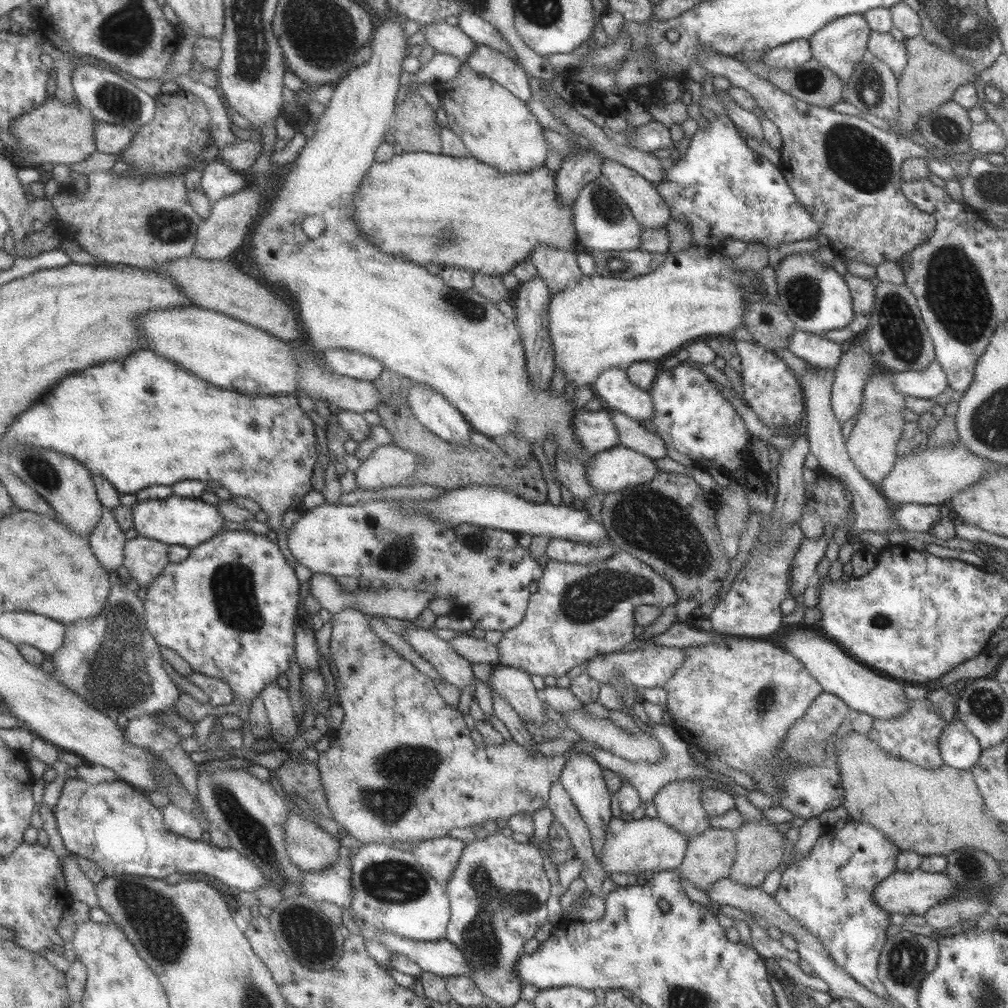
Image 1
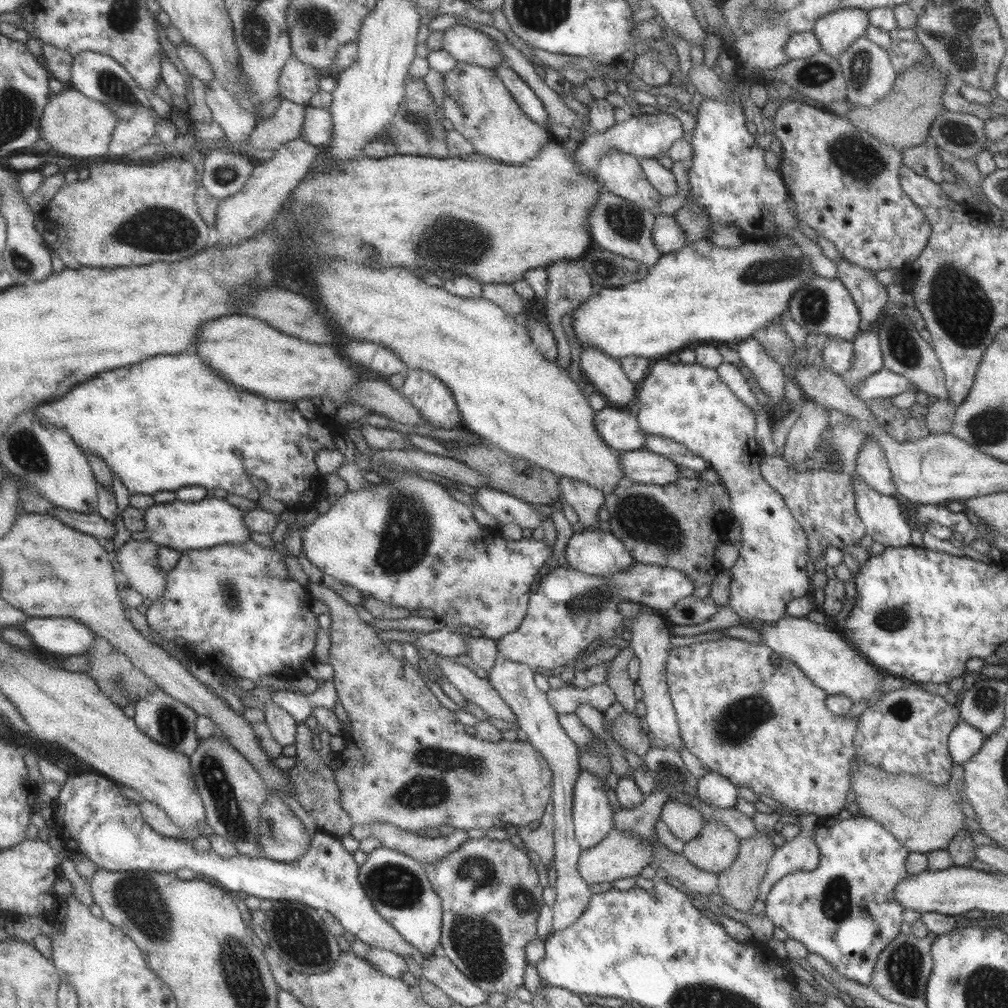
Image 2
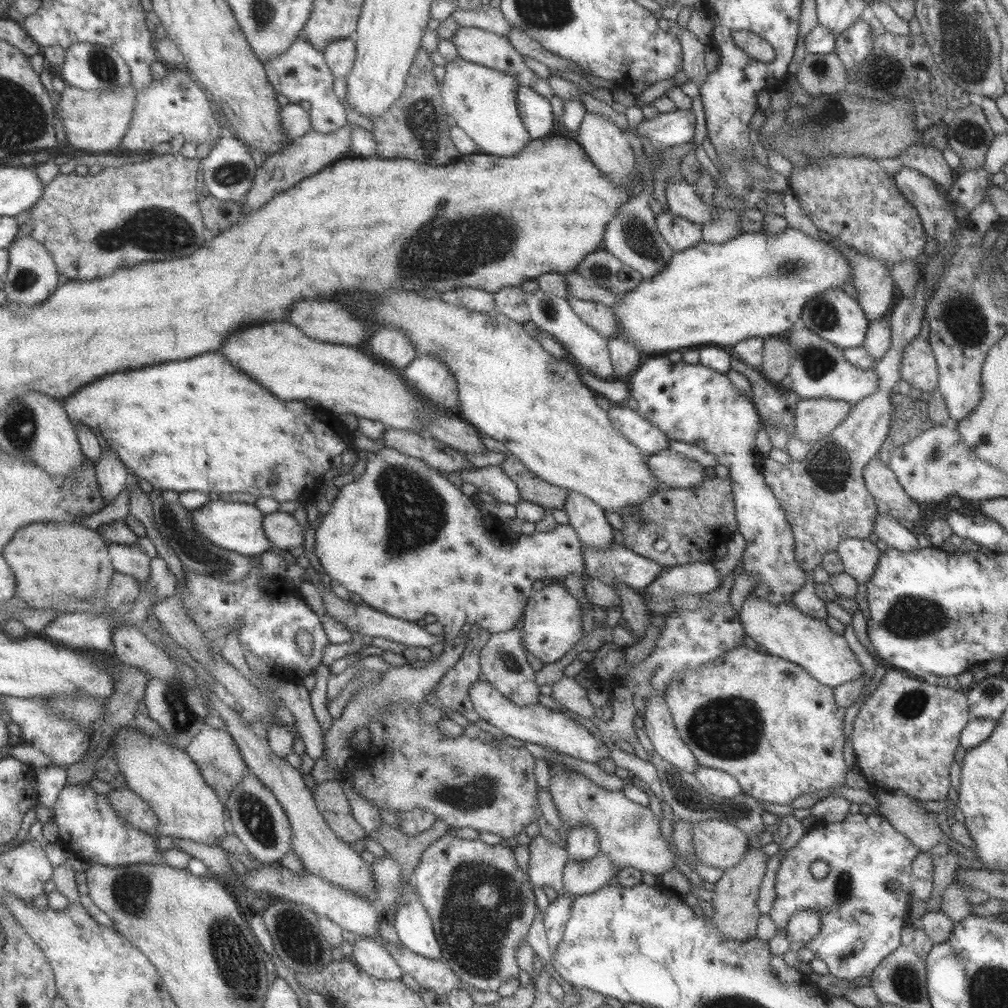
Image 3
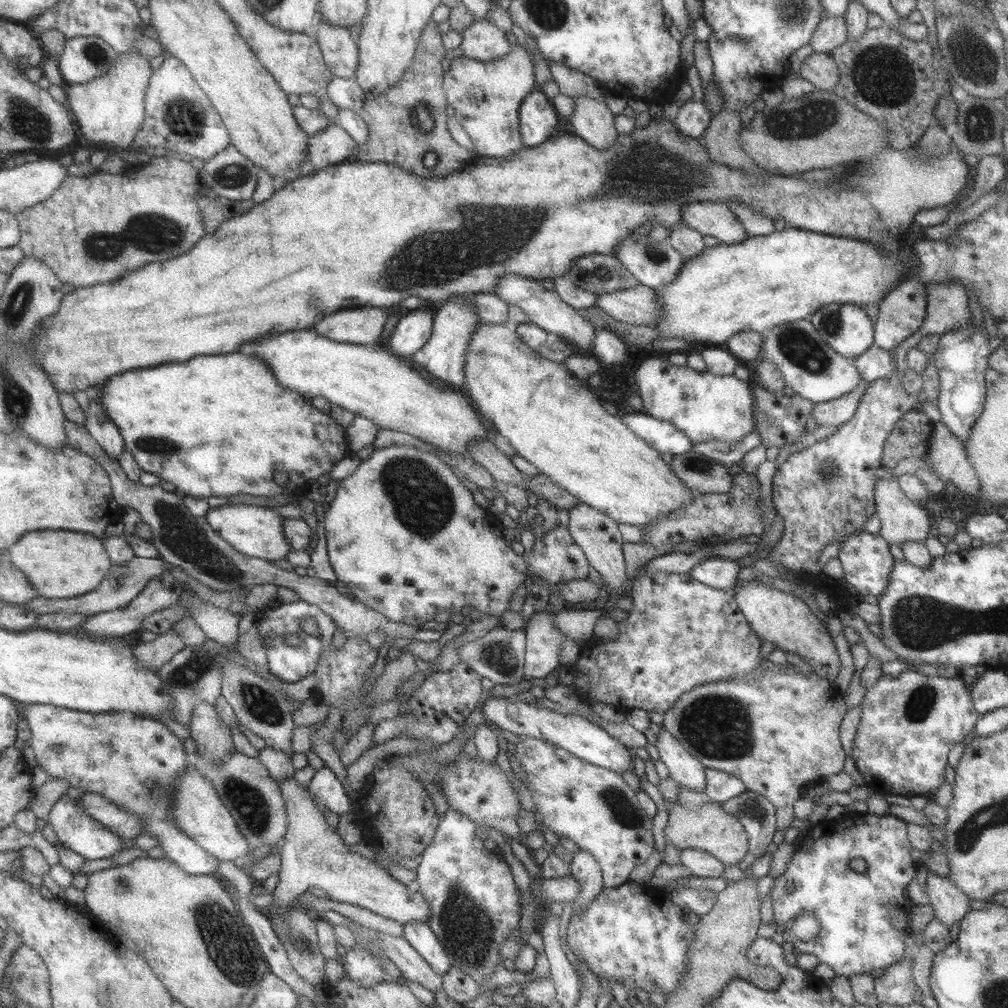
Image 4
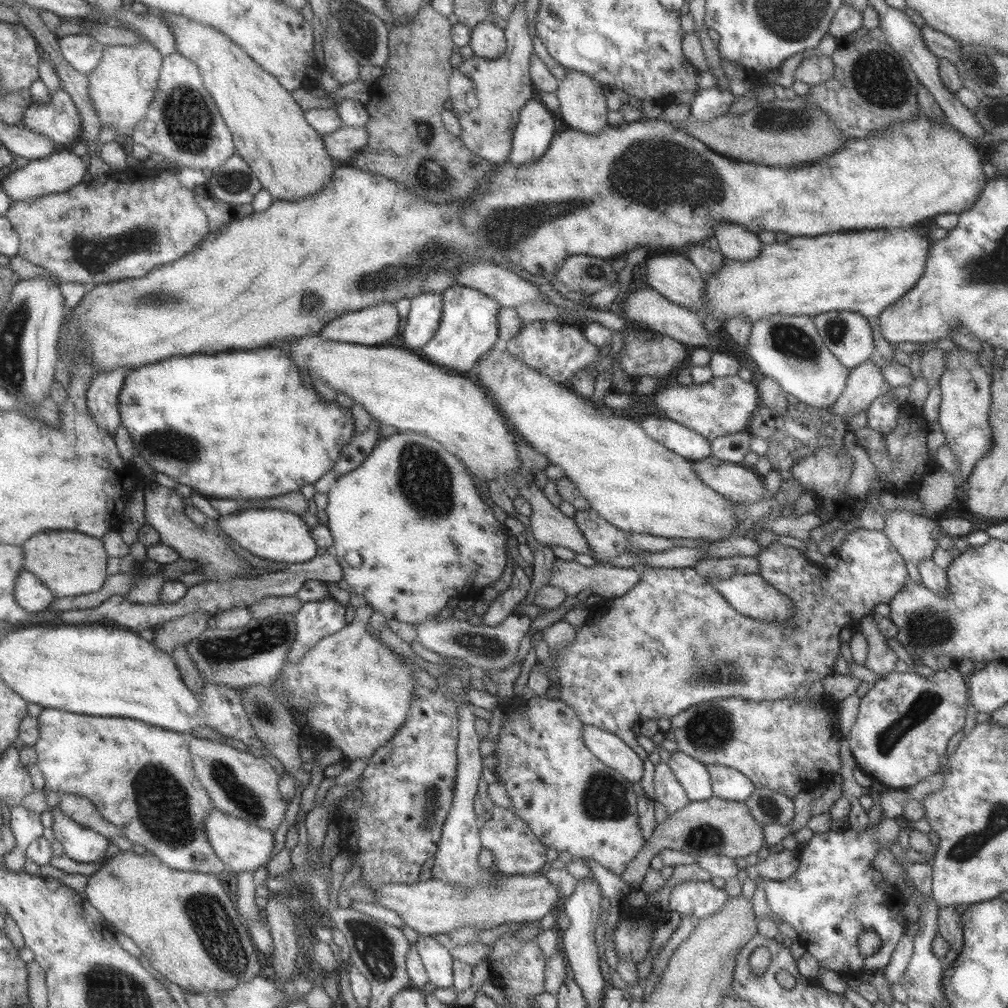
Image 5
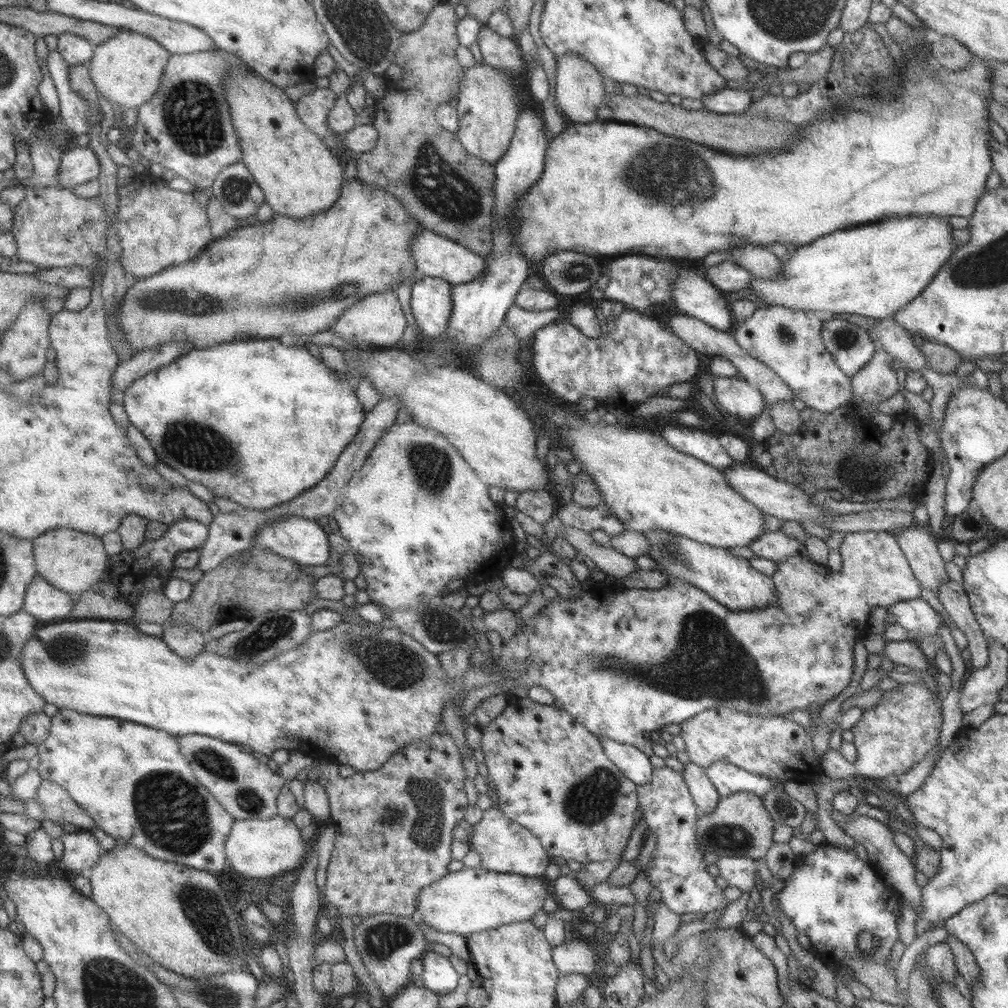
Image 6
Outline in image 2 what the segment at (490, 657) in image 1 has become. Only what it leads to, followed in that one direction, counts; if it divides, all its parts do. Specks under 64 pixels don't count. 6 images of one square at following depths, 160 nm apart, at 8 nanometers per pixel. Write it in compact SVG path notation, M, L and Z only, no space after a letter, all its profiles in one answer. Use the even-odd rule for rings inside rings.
M444 626L441 630L431 633L419 633L414 643L417 648L429 650L436 655L456 657L465 655L465 651L467 651L465 639L462 634Z

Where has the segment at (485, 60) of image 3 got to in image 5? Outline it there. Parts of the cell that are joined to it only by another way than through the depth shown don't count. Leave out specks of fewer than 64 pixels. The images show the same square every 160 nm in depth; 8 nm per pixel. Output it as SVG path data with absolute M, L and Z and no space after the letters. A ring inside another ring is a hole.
M489 21L477 23L471 29L468 46L473 51L475 59L499 58L506 48L503 29L493 26L493 23Z

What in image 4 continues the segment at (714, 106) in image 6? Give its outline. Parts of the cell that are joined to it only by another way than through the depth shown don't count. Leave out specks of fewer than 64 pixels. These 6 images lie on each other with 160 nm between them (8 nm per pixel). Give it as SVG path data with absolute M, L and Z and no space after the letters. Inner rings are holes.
M685 102L679 105L676 116L669 120L681 134L689 138L701 139L705 127L709 124L709 111L702 102Z

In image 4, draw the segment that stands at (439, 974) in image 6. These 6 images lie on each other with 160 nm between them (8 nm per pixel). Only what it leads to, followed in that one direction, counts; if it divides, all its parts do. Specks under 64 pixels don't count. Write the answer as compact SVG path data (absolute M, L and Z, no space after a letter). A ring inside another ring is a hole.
M413 922L402 926L402 937L436 972L443 976L449 969L449 959L427 923Z

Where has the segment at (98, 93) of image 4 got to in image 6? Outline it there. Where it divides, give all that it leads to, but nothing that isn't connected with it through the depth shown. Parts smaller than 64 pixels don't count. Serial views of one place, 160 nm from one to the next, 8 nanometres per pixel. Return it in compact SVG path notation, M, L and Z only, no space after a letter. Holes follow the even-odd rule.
M118 30L113 37L93 46L93 57L87 68L94 88L109 105L117 105L119 109L137 110L159 89L161 74L163 74L164 66L169 58L169 53L152 39L137 34L137 32Z

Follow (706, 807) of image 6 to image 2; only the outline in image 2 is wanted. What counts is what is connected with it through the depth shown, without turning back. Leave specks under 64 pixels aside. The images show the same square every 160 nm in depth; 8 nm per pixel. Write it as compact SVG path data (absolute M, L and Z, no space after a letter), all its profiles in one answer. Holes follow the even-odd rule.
M644 605L640 608L640 615L637 618L631 618L631 621L632 636L628 648L631 648L634 656L639 659L638 679L635 683L639 688L639 696L645 705L645 716L642 718L648 724L648 735L654 743L663 743L662 748L673 749L678 752L683 747L682 740L665 676L667 658L671 650L671 644L669 644L671 633L668 624L662 612Z

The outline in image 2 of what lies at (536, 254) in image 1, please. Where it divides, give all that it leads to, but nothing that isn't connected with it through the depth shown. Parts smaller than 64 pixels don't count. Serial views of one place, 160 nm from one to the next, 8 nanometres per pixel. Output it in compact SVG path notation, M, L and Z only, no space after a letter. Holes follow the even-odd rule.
M579 260L569 261L553 261L545 268L547 275L547 288L545 296L546 323L549 325L553 337L555 338L555 346L557 347L555 364L561 369L565 369L570 363L570 348L568 339L561 327L561 316L569 314L571 310L575 310L577 306L581 306L584 300L596 291L592 284L591 277L585 272L585 269L579 264Z

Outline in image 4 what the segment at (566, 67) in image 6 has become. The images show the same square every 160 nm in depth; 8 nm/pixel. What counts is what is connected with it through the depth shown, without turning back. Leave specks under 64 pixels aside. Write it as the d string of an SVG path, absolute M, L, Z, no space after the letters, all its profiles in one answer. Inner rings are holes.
M573 97L571 130L595 150L607 150L618 137L614 115L603 102L589 97Z

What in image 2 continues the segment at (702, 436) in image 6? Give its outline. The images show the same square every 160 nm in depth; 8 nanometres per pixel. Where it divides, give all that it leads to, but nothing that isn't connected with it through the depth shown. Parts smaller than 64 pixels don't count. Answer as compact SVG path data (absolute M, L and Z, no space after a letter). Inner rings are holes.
M605 406L594 412L593 426L609 448L619 452L643 449L644 433L633 409Z

